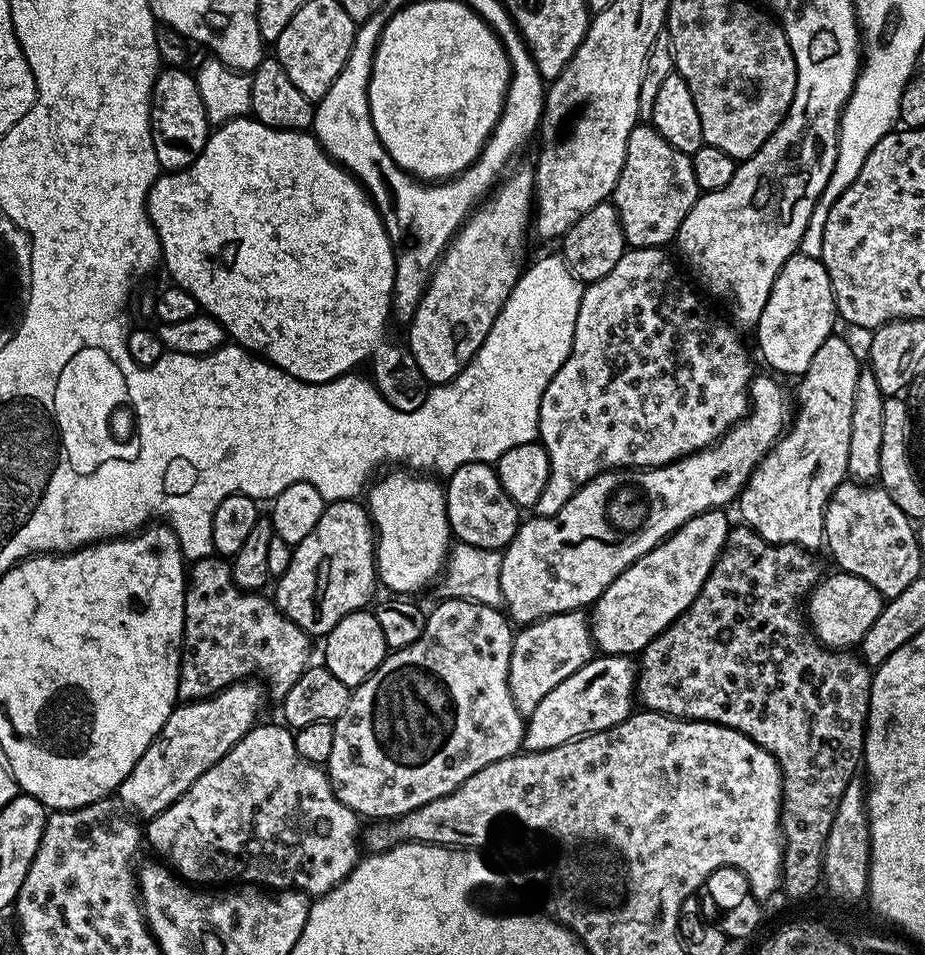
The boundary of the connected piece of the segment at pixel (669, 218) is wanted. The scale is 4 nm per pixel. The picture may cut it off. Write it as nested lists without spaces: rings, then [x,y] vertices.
[[[640,122],[630,130],[626,158],[610,202],[618,210],[624,242],[628,248],[658,248],[675,237],[686,214],[701,195],[694,178],[692,157],[680,152],[651,123]]]

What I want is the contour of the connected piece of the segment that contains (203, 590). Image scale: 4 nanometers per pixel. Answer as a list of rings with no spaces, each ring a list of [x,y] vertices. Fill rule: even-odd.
[[[210,555],[204,560],[195,561],[187,569],[184,590],[184,647],[180,653],[180,681],[176,691],[181,701],[207,700],[215,692],[221,692],[223,688],[249,678],[256,678],[256,675],[264,676],[267,695],[269,692],[276,702],[283,701],[290,686],[294,686],[304,669],[309,667],[308,643],[308,633],[294,626],[290,618],[283,616],[269,597],[267,600],[260,592],[246,592],[236,585],[227,559]]]

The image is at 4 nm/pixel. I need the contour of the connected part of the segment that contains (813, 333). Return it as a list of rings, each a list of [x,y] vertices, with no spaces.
[[[797,254],[784,263],[774,278],[770,298],[766,298],[766,310],[762,310],[762,318],[755,326],[754,335],[773,373],[785,372],[788,376],[799,378],[810,362],[814,362],[818,346],[833,335],[835,324],[838,324],[838,313],[826,266],[817,257]]]

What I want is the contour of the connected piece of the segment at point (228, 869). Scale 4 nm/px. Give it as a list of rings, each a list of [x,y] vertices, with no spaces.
[[[257,723],[244,737],[206,774],[199,778],[184,791],[177,800],[162,814],[151,817],[146,824],[146,840],[152,843],[157,857],[163,858],[174,869],[177,876],[196,886],[224,886],[227,880],[240,880],[244,886],[263,886],[268,890],[291,890],[302,892],[309,898],[325,896],[334,886],[338,886],[354,870],[354,866],[362,858],[362,820],[354,810],[350,810],[334,794],[328,781],[327,771],[319,764],[312,764],[298,754],[294,746],[294,735],[283,723]]]

